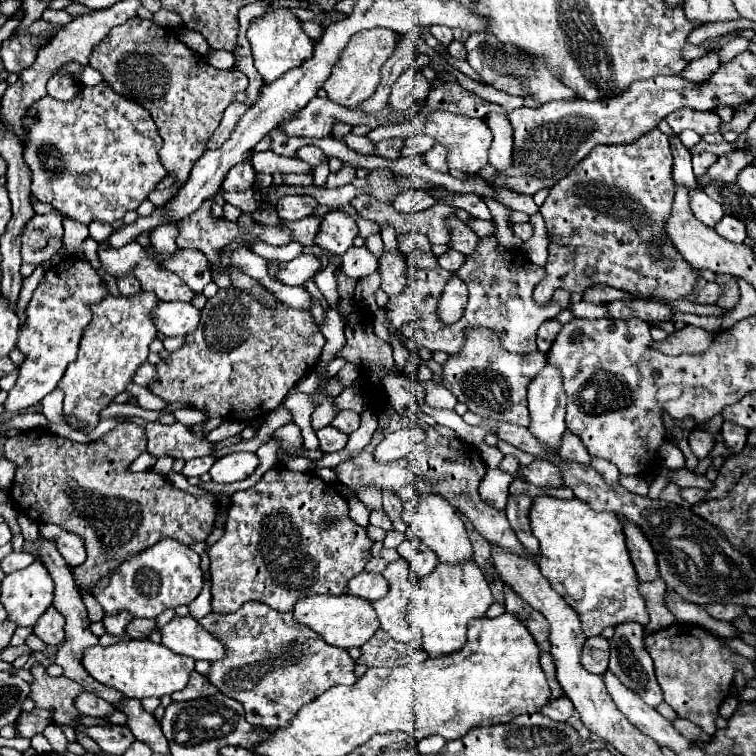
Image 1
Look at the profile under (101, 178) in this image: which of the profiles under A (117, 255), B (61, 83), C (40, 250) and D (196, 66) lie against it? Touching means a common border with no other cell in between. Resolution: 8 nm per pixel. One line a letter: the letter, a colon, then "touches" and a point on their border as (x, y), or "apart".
A: apart
B: touches (65, 100)
C: touches (58, 211)
D: touches (151, 117)

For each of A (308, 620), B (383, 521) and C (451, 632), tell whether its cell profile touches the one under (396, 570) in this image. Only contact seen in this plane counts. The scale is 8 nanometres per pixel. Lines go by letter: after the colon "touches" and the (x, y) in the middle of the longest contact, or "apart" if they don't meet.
A: touches (376, 614)
B: apart
C: touches (405, 617)

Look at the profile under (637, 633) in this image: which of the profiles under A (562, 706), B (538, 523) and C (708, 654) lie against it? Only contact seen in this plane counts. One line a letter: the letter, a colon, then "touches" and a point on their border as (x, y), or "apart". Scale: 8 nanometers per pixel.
A: apart
B: touches (629, 621)
C: touches (653, 667)

